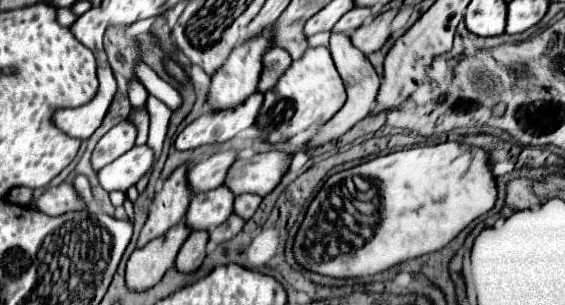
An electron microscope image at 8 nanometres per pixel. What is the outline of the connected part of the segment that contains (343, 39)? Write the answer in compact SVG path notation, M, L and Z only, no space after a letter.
M332 33L332 37L330 37L330 53L332 53L334 65L336 65L336 69L338 69L338 73L340 73L340 77L342 77L342 81L344 81L344 87L346 87L348 97L346 97L346 103L342 105L342 109L340 109L328 123L324 123L324 125L304 143L304 149L306 149L306 151L316 149L316 147L322 147L322 145L326 145L326 143L330 143L330 141L342 137L342 135L344 135L346 131L350 131L360 119L364 119L364 117L368 115L368 111L370 111L370 107L372 107L372 103L374 103L374 97L376 97L376 93L378 93L378 87L380 87L380 77L378 77L376 71L372 69L372 65L370 65L370 61L366 59L366 55L360 53L356 47L352 47L348 35L344 35L344 33Z

